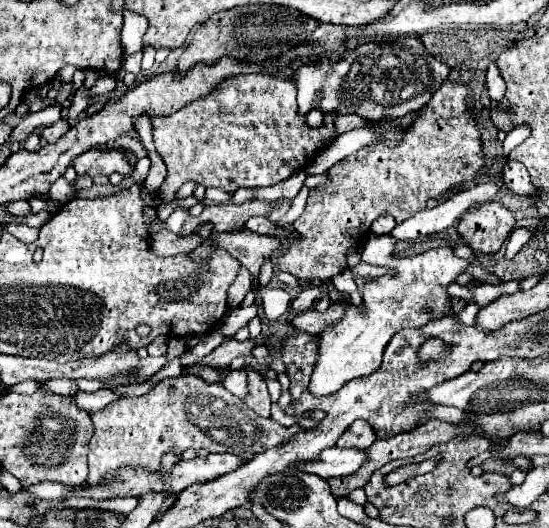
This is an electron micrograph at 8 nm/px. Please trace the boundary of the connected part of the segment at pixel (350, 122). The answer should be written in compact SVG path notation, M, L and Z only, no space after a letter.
M354 114L339 115L335 120L336 127L335 137L333 137L331 141L334 141L336 137L347 131L362 127L371 128L373 126L377 126L377 124L378 124L377 122L372 123L371 121L362 119L361 117L358 117L358 115Z

